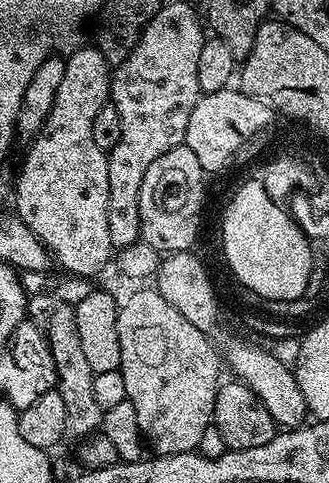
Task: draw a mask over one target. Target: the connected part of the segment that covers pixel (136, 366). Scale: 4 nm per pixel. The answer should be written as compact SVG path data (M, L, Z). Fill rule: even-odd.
M148 287L139 289L126 302L119 306L117 335L121 339L121 363L119 374L125 379L127 400L133 403L137 411L137 427L143 434L143 440L151 445L158 455L174 453L194 453L201 443L201 435L212 428L215 415L215 396L221 384L221 353L211 346L212 338L202 333L177 307L170 305L158 289Z

